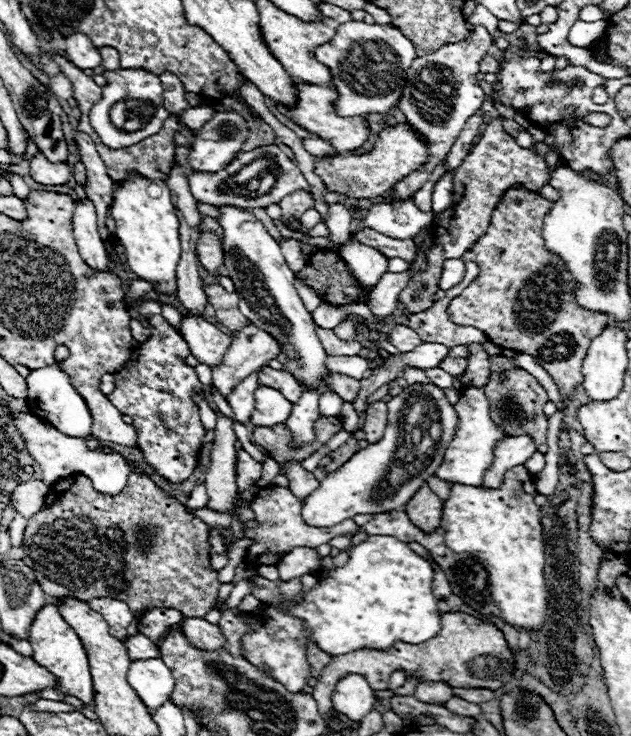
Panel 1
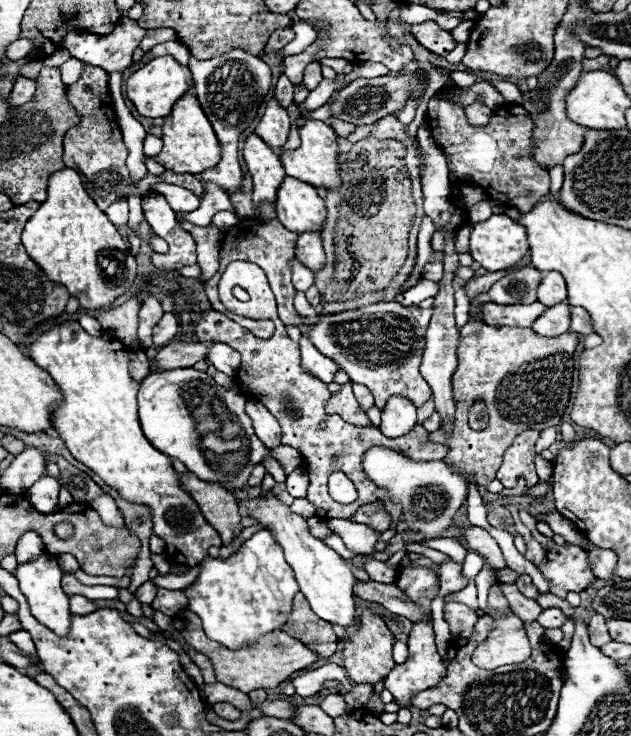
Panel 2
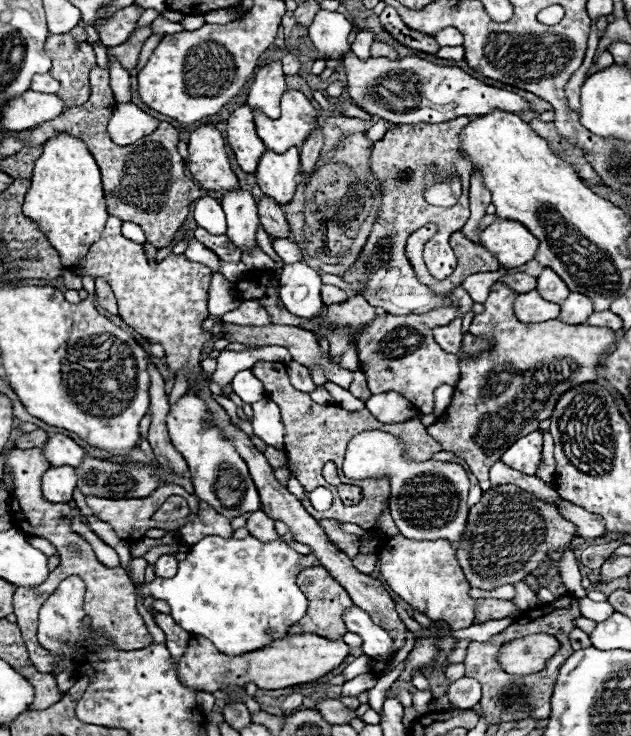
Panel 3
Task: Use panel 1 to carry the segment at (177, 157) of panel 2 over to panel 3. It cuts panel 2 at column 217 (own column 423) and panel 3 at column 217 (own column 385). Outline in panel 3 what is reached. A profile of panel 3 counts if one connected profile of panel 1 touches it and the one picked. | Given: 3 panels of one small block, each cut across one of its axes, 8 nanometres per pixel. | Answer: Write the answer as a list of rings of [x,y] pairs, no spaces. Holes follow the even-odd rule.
[[[200,126],[190,134],[188,168],[198,184],[212,192],[232,192],[240,188],[236,174],[230,168],[224,140],[216,126]]]

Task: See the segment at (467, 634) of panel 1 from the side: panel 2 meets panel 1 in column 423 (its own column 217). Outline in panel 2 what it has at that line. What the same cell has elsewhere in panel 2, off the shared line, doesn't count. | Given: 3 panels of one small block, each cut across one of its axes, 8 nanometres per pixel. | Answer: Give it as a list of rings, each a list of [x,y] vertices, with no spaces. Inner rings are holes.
[[[188,610],[178,612],[174,616],[174,628],[184,636],[184,640],[196,652],[206,654],[212,660],[218,682],[224,682],[226,686],[234,686],[234,688],[238,688],[246,694],[252,692],[252,690],[258,690],[258,688],[264,688],[264,690],[276,688],[280,682],[288,680],[294,672],[314,664],[316,660],[320,660],[320,656],[314,650],[306,648],[300,640],[284,634],[282,630],[266,634],[266,638],[260,638],[260,642],[256,642],[256,646],[246,646],[244,650],[228,650],[226,646],[220,646],[218,642],[208,640],[204,630],[202,630],[200,618],[196,618],[196,614],[192,614]]]

